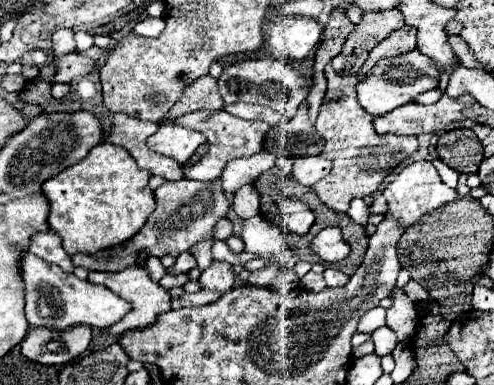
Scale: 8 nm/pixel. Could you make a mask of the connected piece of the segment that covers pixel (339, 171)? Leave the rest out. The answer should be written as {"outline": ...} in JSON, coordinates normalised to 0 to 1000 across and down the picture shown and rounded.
{"outline":[[[739,161],[731,187],[723,197],[706,197],[706,203],[690,203],[682,192],[674,192],[674,197],[662,192],[662,249],[668,257],[686,260],[672,260],[662,278],[652,281],[646,291],[646,306],[638,317],[638,332],[658,369],[646,405],[666,410],[674,436],[654,468],[646,468],[646,478],[638,478],[630,488],[662,540],[670,540],[686,556],[698,556],[706,545],[711,519],[751,514],[751,504],[767,488],[767,478],[824,405],[844,395],[844,358],[840,353],[800,353],[800,348],[767,353],[755,330],[755,301],[727,275],[719,213],[727,208],[727,197],[739,197],[755,166],[759,161]]]}

